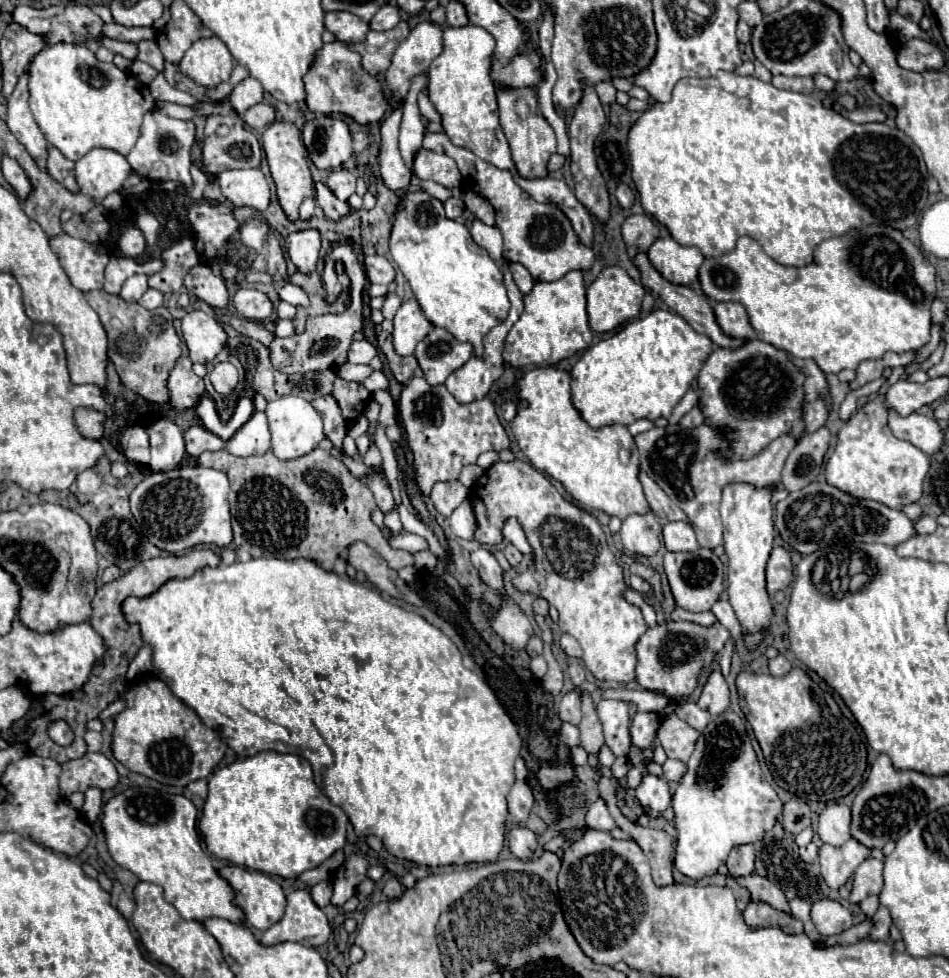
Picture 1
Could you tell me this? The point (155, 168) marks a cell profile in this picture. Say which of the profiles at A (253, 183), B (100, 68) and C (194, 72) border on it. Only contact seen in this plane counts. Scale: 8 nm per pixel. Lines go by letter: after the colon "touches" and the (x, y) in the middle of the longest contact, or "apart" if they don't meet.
A: apart
B: touches (139, 130)
C: apart

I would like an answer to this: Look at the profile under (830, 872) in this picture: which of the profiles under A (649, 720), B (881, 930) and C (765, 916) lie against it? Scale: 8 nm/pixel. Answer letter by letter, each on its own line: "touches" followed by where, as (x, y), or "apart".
A: apart
B: apart
C: apart

